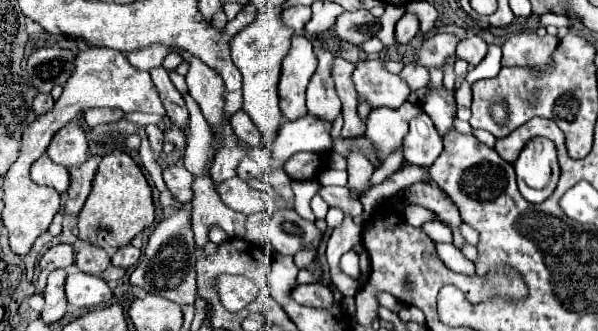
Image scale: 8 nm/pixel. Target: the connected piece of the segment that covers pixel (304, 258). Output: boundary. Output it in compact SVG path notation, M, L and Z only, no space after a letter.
M302 250L302 252L298 252L298 254L294 256L294 262L296 262L296 266L298 266L300 270L304 270L304 268L310 266L310 262L314 260L314 256L316 256L316 250Z

